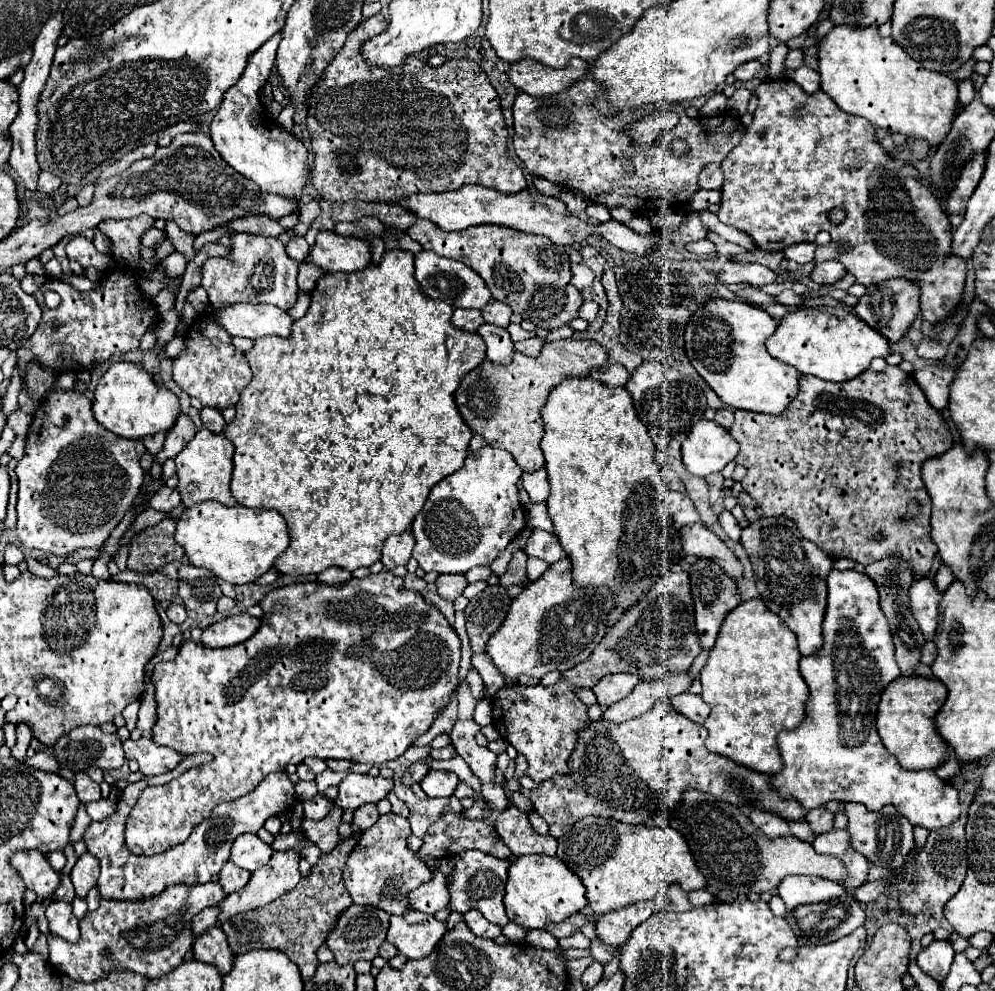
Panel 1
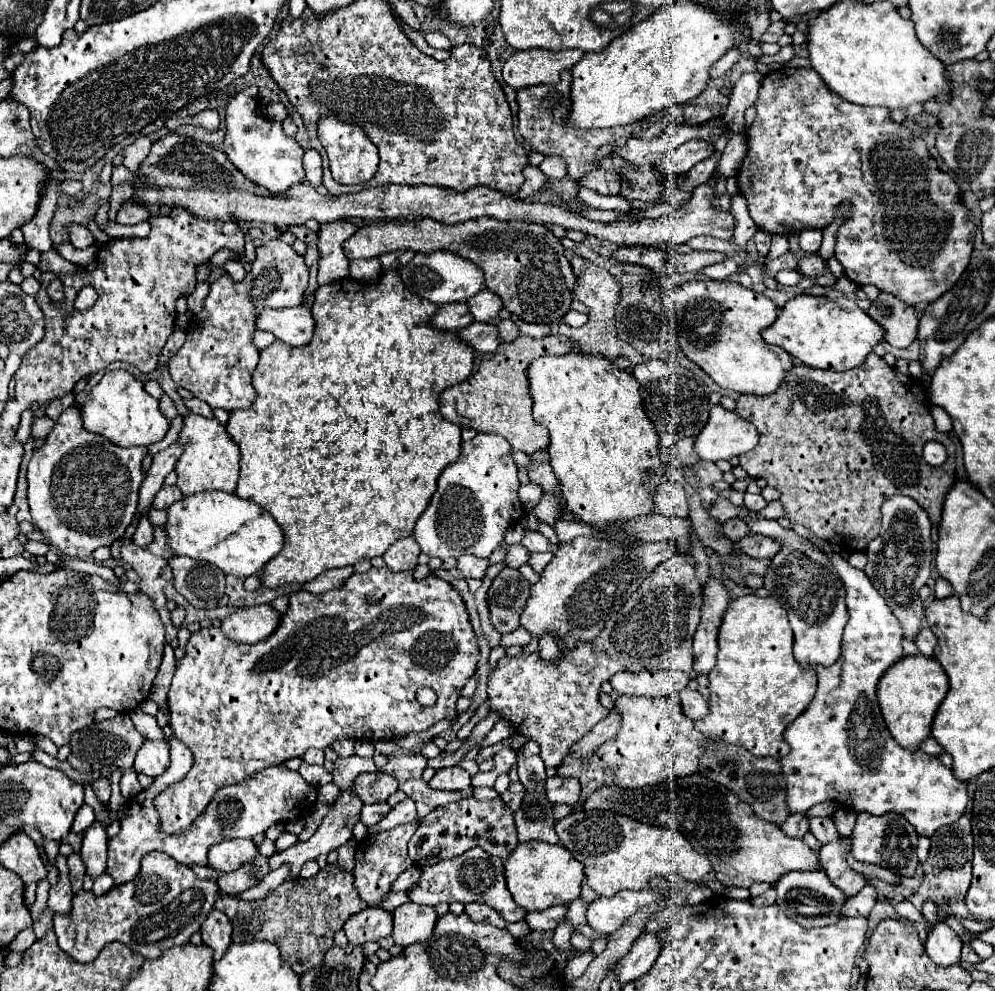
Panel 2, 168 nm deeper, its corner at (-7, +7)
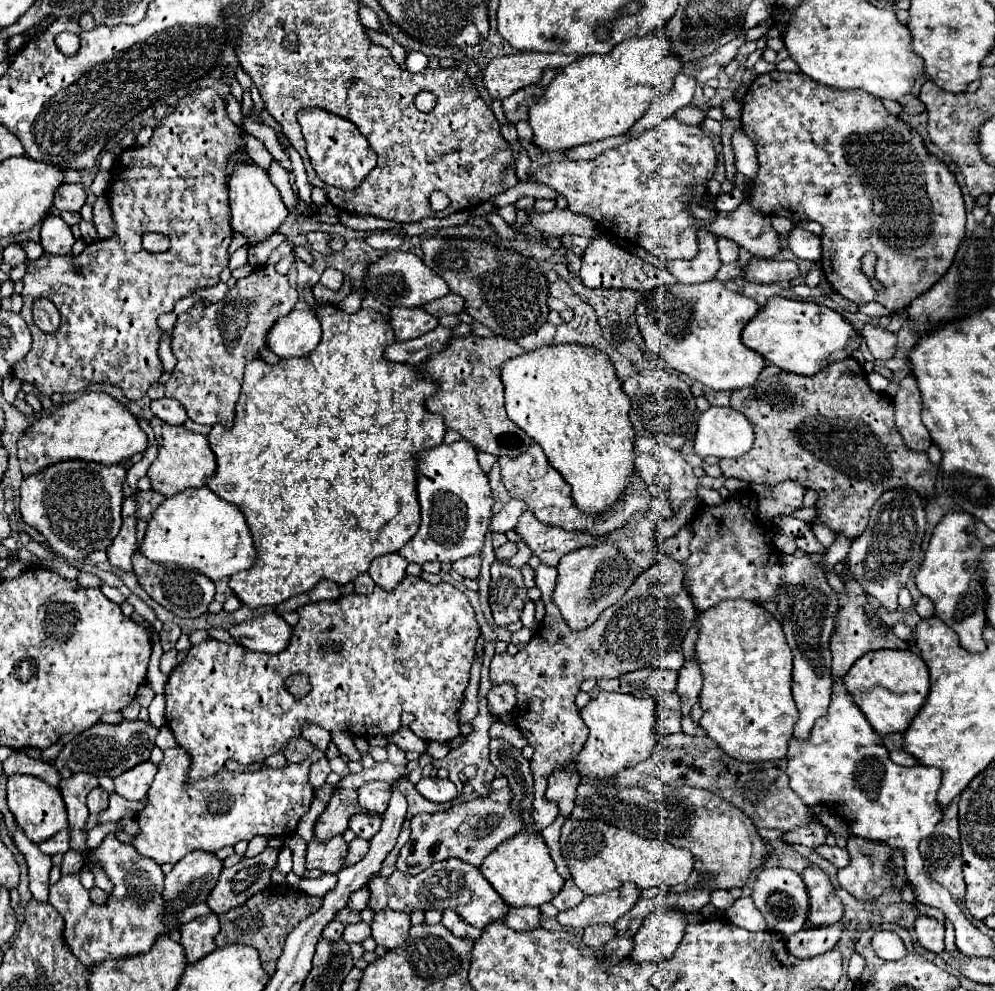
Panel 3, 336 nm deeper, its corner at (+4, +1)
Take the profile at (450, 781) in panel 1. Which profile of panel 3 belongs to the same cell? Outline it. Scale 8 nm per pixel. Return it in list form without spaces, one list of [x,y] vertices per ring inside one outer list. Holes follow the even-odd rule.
[[[422,778],[416,784],[416,790],[430,802],[450,802],[458,794],[456,786],[450,780],[440,780],[440,778]]]

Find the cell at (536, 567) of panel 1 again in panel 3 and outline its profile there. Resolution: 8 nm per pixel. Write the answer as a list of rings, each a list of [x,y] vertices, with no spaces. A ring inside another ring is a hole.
[[[660,558],[644,570],[612,608],[606,608],[592,626],[578,632],[566,624],[552,602],[556,576],[558,572],[552,566],[540,564],[536,568],[536,584],[542,592],[546,616],[528,646],[516,656],[510,656],[508,652],[494,654],[490,664],[494,686],[512,682],[518,688],[518,704],[512,720],[536,750],[530,760],[534,776],[532,819],[540,832],[558,815],[558,806],[544,798],[548,776],[556,768],[574,762],[588,738],[588,728],[584,720],[580,720],[580,710],[574,704],[580,684],[588,678],[616,678],[636,668],[670,668],[678,672],[684,664],[682,640],[696,618],[696,608],[682,584],[682,564],[670,558]]]

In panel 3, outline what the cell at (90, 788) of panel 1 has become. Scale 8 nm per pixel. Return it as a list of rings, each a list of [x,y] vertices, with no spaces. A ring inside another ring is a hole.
[[[94,788],[88,794],[88,802],[86,802],[90,814],[102,814],[108,808],[108,792],[104,792],[104,788]]]

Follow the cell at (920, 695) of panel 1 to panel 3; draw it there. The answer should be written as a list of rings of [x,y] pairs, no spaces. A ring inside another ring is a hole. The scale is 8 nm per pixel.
[[[872,650],[852,664],[844,678],[844,686],[870,726],[880,736],[888,736],[908,728],[928,696],[930,674],[924,660],[914,650]]]

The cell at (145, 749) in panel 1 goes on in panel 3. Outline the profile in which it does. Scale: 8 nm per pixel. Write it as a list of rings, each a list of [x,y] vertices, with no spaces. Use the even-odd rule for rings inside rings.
[[[148,760],[114,778],[114,792],[126,800],[138,802],[148,794],[154,776],[156,776],[156,766]]]

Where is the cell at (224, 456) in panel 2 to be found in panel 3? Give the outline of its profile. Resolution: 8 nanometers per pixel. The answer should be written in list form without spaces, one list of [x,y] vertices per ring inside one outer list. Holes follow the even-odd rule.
[[[156,418],[148,420],[148,424],[152,426],[154,432],[160,432],[160,436],[156,436],[158,456],[148,468],[148,478],[152,482],[152,490],[156,490],[164,496],[174,496],[174,494],[182,492],[184,488],[204,486],[204,480],[216,472],[214,454],[208,446],[206,436],[202,436],[198,432],[190,432],[184,426],[164,424],[162,420],[156,420]]]

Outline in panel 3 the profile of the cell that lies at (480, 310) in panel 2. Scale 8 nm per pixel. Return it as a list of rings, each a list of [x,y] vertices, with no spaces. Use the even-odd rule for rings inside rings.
[[[446,294],[438,300],[432,300],[432,302],[426,302],[422,306],[428,314],[440,318],[440,316],[446,316],[446,314],[458,314],[458,312],[464,312],[464,300],[460,300],[460,296],[456,294]]]

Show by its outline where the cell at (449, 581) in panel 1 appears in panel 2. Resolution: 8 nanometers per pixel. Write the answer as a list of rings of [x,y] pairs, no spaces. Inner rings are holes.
[[[465,554],[463,558],[457,560],[457,570],[465,576],[465,578],[483,578],[485,576],[485,570],[487,570],[489,562],[483,560],[483,558],[475,558],[475,556],[469,556]]]

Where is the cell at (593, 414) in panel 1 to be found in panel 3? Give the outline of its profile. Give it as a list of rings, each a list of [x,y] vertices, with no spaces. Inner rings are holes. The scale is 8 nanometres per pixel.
[[[546,344],[522,356],[506,360],[500,368],[506,388],[506,412],[532,440],[536,440],[548,462],[572,486],[572,498],[582,512],[598,514],[610,508],[626,488],[634,472],[634,428],[628,420],[630,400],[622,390],[610,358],[580,344]]]

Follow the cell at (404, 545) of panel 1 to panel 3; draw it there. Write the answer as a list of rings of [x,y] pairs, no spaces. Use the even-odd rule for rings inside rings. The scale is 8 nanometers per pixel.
[[[400,554],[392,556],[380,556],[372,562],[368,574],[372,576],[374,584],[384,590],[394,590],[406,576],[408,562]]]

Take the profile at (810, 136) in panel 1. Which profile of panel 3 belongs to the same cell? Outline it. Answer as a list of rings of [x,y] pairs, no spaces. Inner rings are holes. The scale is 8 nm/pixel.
[[[774,70],[774,72],[768,72],[768,74],[760,74],[752,82],[752,86],[748,88],[748,92],[742,100],[740,120],[742,120],[744,134],[756,144],[756,150],[758,150],[760,172],[758,172],[758,178],[752,182],[752,190],[750,190],[752,204],[756,204],[758,212],[764,212],[768,216],[784,216],[792,222],[816,220],[818,224],[822,224],[822,234],[820,234],[820,240],[822,240],[822,272],[824,272],[824,278],[828,280],[828,284],[832,286],[832,290],[836,290],[844,298],[856,302],[858,306],[876,300],[882,306],[886,306],[888,310],[896,312],[896,310],[906,308],[920,294],[924,294],[950,268],[950,264],[956,256],[956,250],[960,246],[960,240],[964,238],[964,226],[966,226],[966,212],[964,212],[964,198],[962,198],[960,184],[956,182],[956,176],[948,170],[948,166],[926,150],[922,136],[914,128],[910,128],[900,116],[892,116],[884,108],[880,98],[870,96],[864,90],[840,90],[840,88],[824,86],[824,84],[812,80],[810,76],[802,74],[802,72],[788,74],[788,72]],[[866,252],[874,252],[878,256],[876,280],[882,282],[882,286],[884,286],[882,292],[874,292],[870,280],[860,270],[860,258]]]

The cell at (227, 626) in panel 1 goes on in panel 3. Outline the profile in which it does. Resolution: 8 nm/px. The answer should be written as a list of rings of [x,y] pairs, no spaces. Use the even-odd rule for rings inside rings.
[[[264,614],[248,622],[236,624],[234,628],[230,628],[230,634],[248,650],[278,654],[288,648],[292,638],[292,626],[288,626],[282,616]]]

